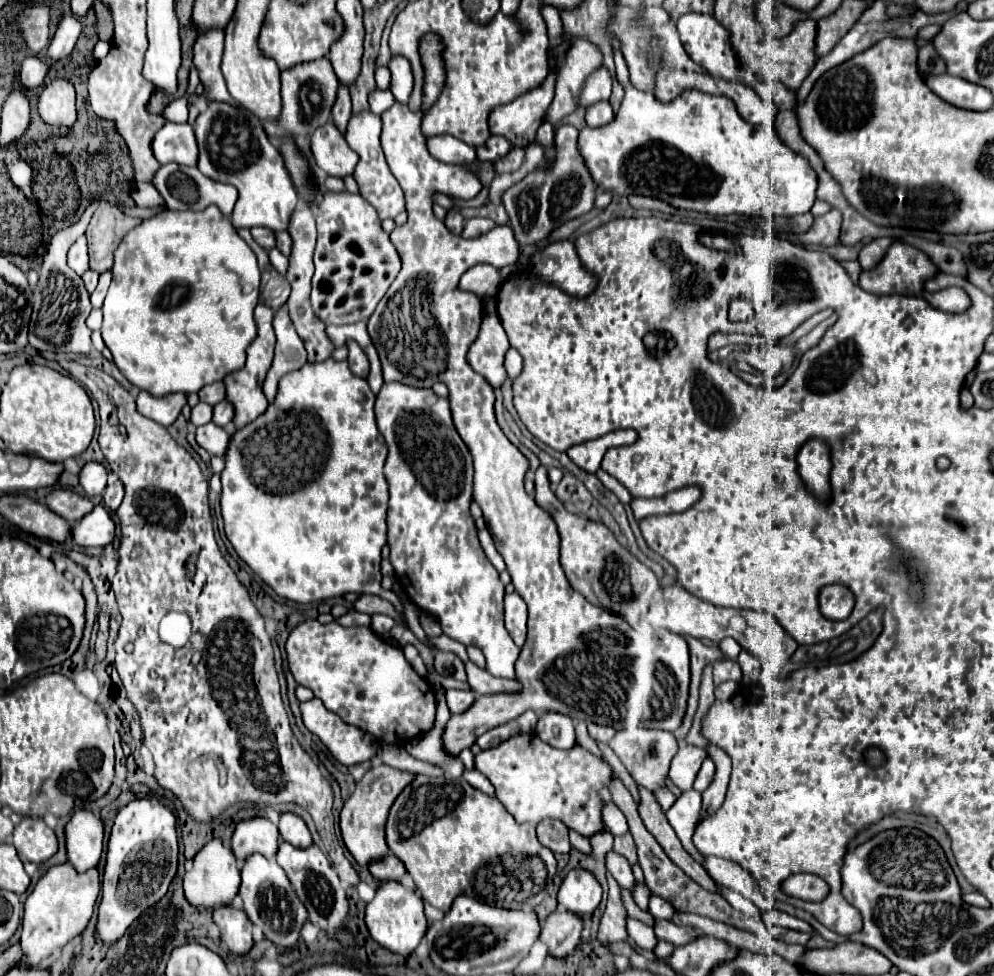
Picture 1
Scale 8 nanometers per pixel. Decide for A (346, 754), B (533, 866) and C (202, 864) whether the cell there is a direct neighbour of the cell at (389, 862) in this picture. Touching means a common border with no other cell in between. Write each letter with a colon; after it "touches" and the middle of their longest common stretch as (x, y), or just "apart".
A: apart
B: touches (400, 861)
C: apart

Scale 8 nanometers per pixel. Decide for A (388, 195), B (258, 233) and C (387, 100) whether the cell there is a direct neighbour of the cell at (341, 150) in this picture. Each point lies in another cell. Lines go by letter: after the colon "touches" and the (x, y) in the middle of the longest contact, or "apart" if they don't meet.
A: touches (351, 149)
B: apart
C: apart

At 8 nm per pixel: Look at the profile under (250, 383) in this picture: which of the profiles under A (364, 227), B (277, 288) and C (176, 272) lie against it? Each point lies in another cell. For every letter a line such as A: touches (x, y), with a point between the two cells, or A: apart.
A: apart
B: touches (267, 306)
C: touches (248, 346)

